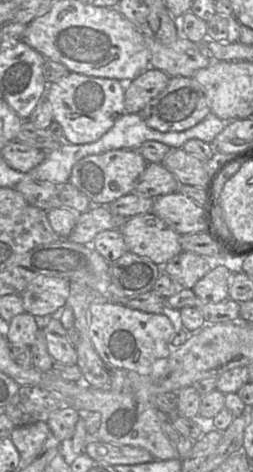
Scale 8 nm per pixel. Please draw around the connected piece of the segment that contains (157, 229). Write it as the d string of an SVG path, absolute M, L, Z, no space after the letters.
M153 213L138 214L125 221L119 229L129 252L165 265L183 249L181 235Z

